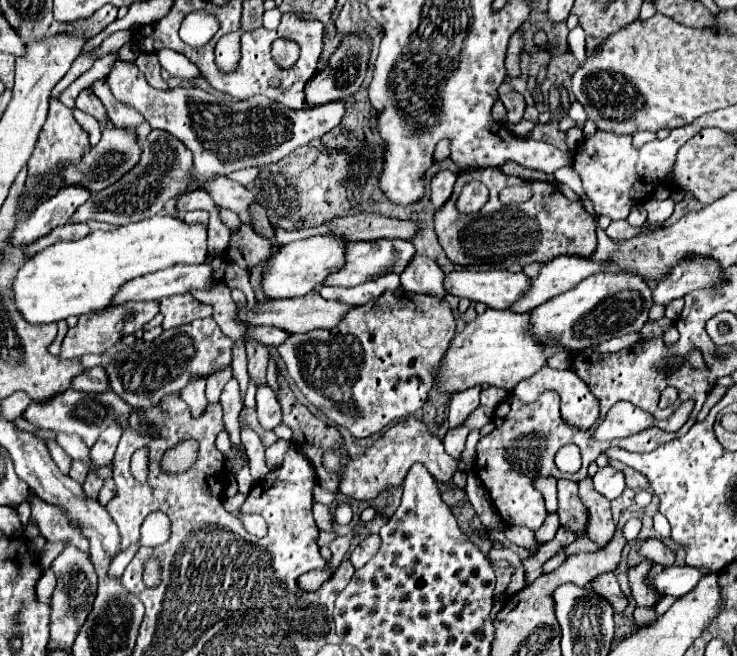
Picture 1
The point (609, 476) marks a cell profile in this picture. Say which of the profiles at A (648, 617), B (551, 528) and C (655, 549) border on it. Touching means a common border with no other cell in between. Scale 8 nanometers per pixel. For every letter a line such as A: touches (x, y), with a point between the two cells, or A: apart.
A: apart
B: apart
C: apart

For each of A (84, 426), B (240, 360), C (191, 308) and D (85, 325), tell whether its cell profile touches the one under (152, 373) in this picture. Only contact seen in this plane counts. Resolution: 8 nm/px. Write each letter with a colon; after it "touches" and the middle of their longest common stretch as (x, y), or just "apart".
A: touches (123, 399)
B: touches (232, 353)
C: touches (187, 323)
D: touches (100, 353)

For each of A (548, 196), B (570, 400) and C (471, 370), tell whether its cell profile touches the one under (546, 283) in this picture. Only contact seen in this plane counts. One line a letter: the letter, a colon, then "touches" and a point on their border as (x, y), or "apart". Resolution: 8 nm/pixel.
A: touches (568, 255)
B: apart
C: touches (517, 312)

